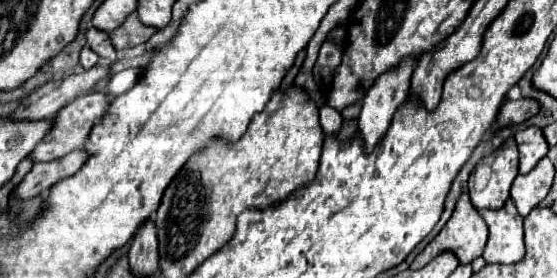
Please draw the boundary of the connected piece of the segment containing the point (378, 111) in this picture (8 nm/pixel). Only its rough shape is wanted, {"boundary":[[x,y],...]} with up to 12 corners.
{"boundary":[[413,60],[381,74],[357,120],[363,152],[383,140],[407,100]]}

